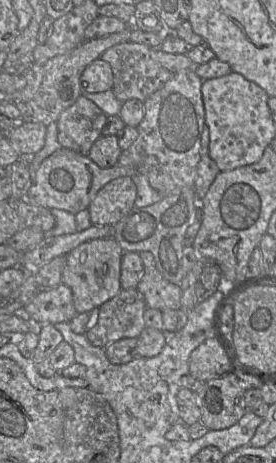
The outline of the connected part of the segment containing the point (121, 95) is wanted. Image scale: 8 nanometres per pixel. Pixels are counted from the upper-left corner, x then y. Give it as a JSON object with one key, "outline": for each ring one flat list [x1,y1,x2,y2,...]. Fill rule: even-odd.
{"outline":[[124,42,116,44,102,53,100,58,111,65,113,71,112,90,120,102,124,103,130,99,144,102,172,77,173,73,151,57,152,49,146,44]]}

